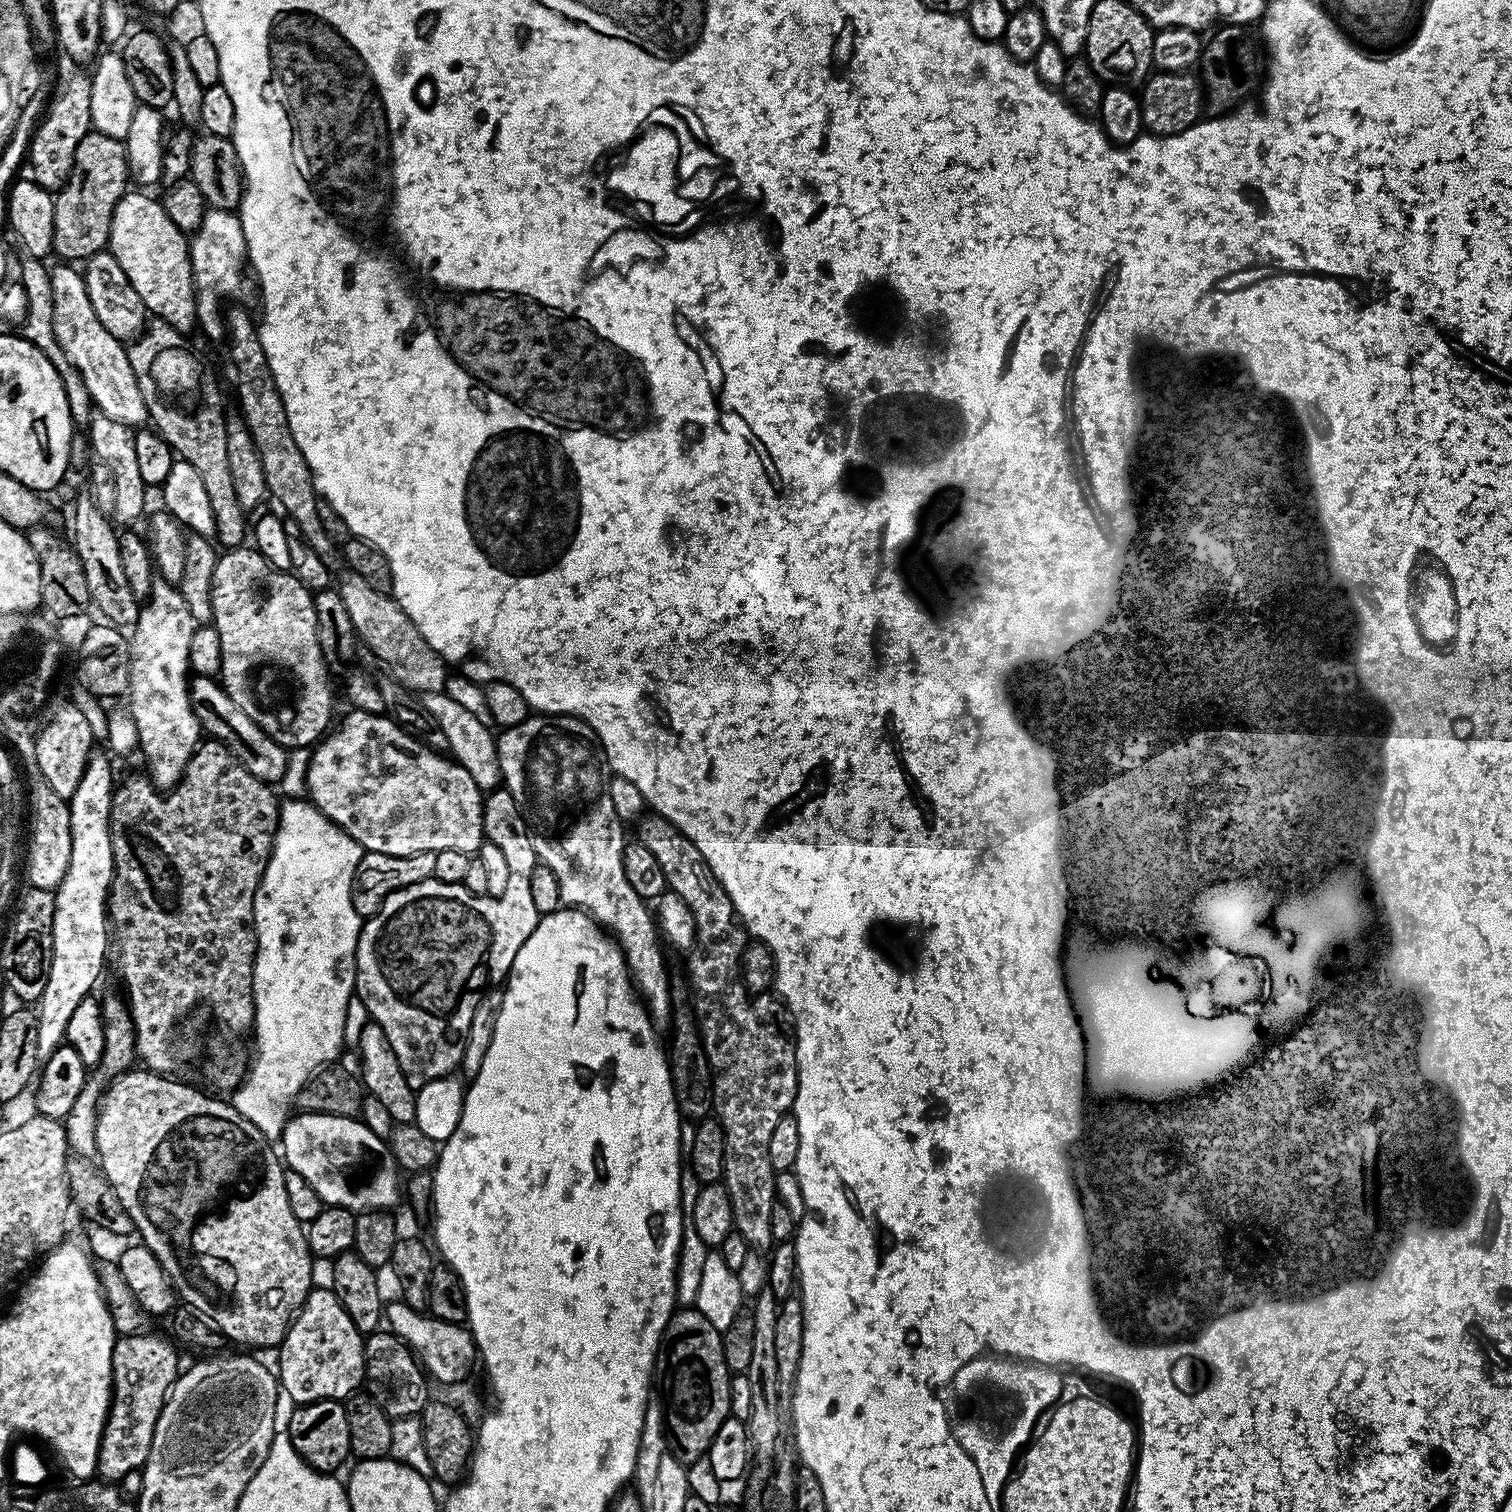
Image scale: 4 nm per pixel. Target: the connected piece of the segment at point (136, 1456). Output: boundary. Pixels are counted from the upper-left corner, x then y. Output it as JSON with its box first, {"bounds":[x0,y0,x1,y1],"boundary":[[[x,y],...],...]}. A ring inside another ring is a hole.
{"bounds":[97,1332,180,1481],"boundary":[[[149,1332],[125,1335],[116,1341],[111,1356],[113,1398],[100,1438],[97,1464],[97,1473],[105,1481],[120,1481],[132,1470],[141,1469],[149,1456],[158,1415],[180,1373],[178,1354],[172,1346],[173,1341],[169,1340],[156,1335],[156,1332]]]}

